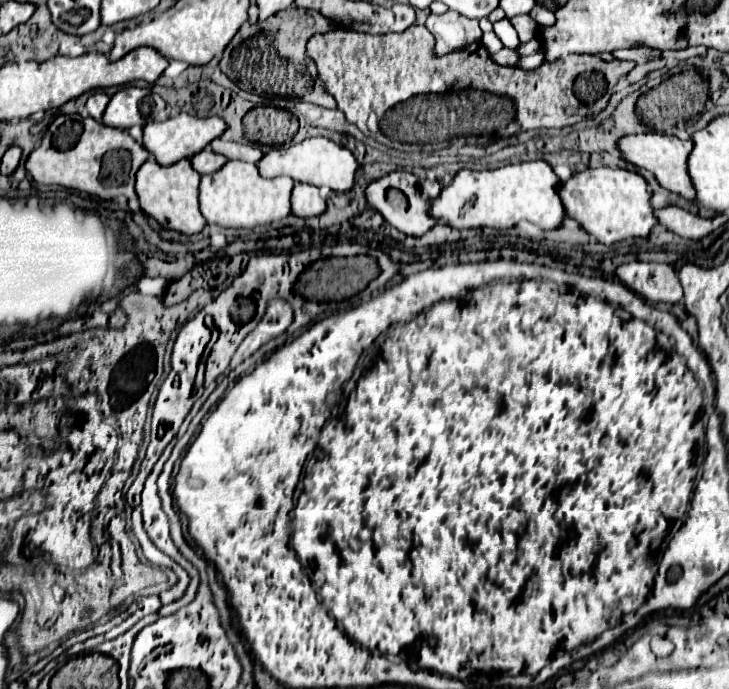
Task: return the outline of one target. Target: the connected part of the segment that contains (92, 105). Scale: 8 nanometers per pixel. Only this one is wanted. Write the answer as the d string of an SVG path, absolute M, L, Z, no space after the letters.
M96 92L96 94L92 94L92 96L88 98L88 102L86 102L88 114L90 114L94 120L98 120L98 122L100 122L102 112L104 112L104 108L106 108L108 100L110 100L110 98L108 98L104 92Z

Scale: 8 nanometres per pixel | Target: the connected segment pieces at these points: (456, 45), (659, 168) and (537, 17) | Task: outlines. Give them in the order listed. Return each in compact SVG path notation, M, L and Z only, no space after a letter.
M448 10L446 14L430 14L425 26L436 38L438 54L460 50L466 44L480 40L482 36L478 20L466 18L452 10Z
M646 132L646 134L636 134L636 136L624 136L618 140L618 150L622 158L634 166L646 168L648 172L654 174L654 178L660 182L662 188L668 192L680 194L686 200L694 198L694 188L686 170L686 158L692 150L690 140L680 140L676 136L666 136L666 134L656 134L656 132Z
M537 5L531 10L530 16L532 16L538 25L551 26L556 20L554 13Z

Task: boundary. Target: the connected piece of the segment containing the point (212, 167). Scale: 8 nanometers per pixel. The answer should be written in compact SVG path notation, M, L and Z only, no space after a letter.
M208 146L202 152L198 152L196 156L192 156L190 162L192 162L192 168L196 172L200 172L200 174L212 174L212 172L220 170L222 164L226 164L226 158L220 156L220 154L216 154L216 152L212 152L212 148Z

